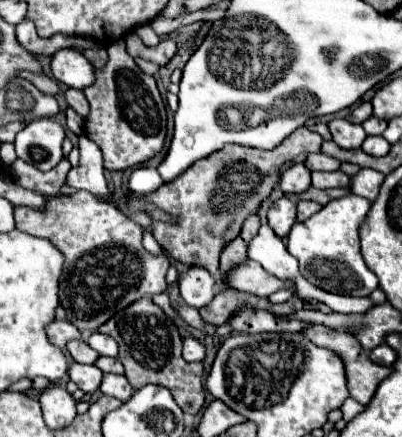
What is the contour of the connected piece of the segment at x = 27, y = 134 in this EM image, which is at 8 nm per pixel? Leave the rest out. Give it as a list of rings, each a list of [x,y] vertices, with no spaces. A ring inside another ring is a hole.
[[[35,119],[17,133],[17,157],[39,171],[53,169],[61,159],[61,143],[65,139],[63,127],[53,119]]]

